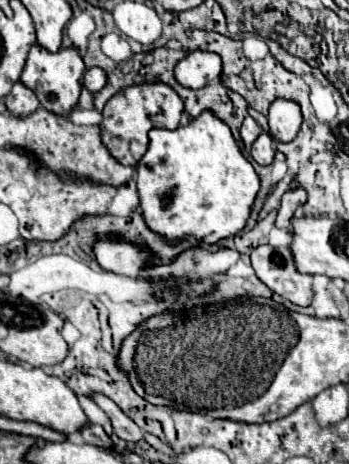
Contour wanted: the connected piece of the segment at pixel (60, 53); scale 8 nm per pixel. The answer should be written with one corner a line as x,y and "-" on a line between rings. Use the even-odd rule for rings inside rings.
32,45
30,53
28,53
28,59
26,59
26,67
24,67
24,73
22,73
22,83
26,83
26,87
30,87
38,101
48,109
48,111
54,111
54,113
60,113
60,115
68,115
76,103
78,103
78,97
80,97
80,81
82,81
82,75
84,75
86,67
84,67
84,61
80,57
80,53
74,49
74,47
60,47
56,53
44,49
42,45

